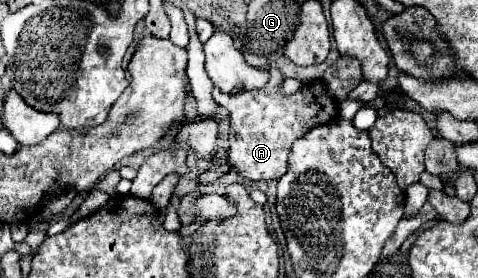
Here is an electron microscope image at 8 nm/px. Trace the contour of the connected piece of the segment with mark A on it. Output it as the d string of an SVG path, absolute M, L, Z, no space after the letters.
M270 68L270 82L260 90L238 92L234 96L228 96L228 94L222 94L220 90L214 90L212 96L220 106L228 108L228 112L230 112L232 126L230 126L228 162L248 180L278 180L286 172L286 158L288 158L292 142L302 138L310 128L314 128L318 124L326 124L338 116L336 102L328 96L322 82L310 82L294 96L284 96L282 94L282 74L276 68Z

